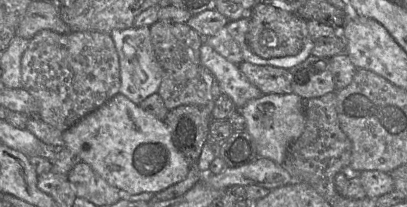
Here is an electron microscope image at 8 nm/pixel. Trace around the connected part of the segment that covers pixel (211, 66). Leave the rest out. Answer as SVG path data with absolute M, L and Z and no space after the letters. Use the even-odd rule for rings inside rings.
M205 42L200 48L200 60L216 78L221 92L232 99L238 110L249 100L263 95L243 76L237 64L228 61Z

